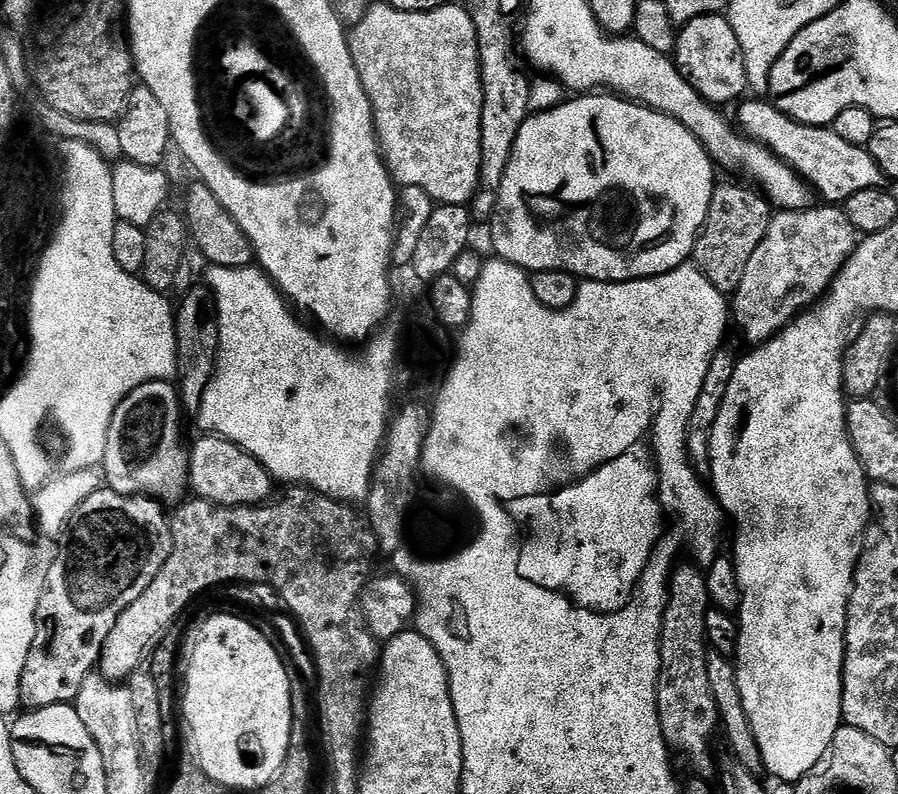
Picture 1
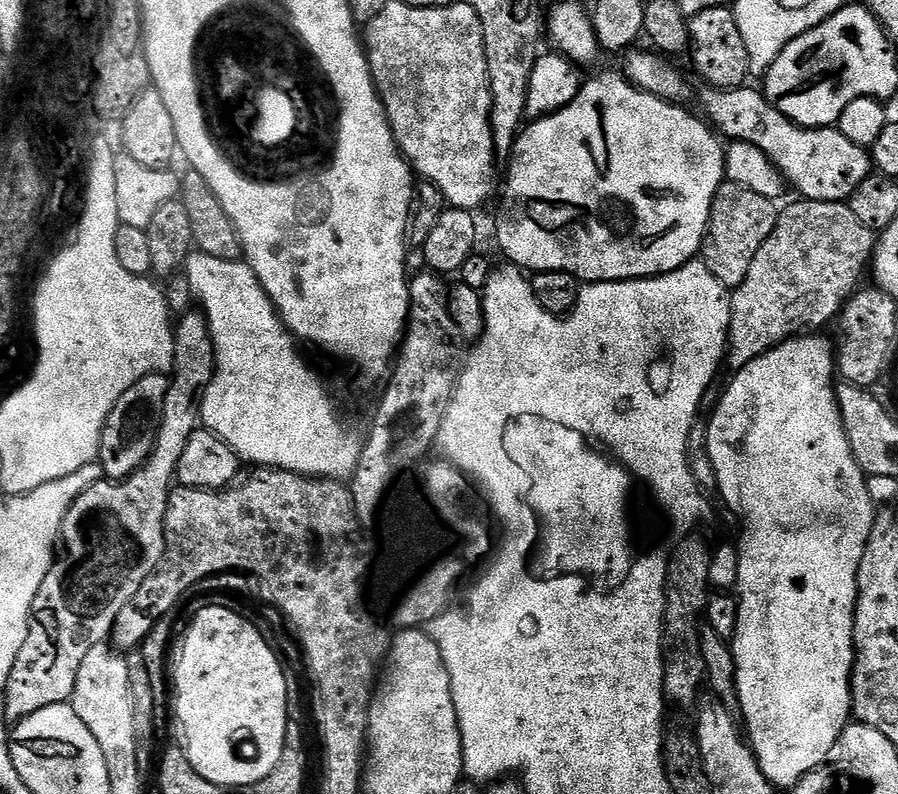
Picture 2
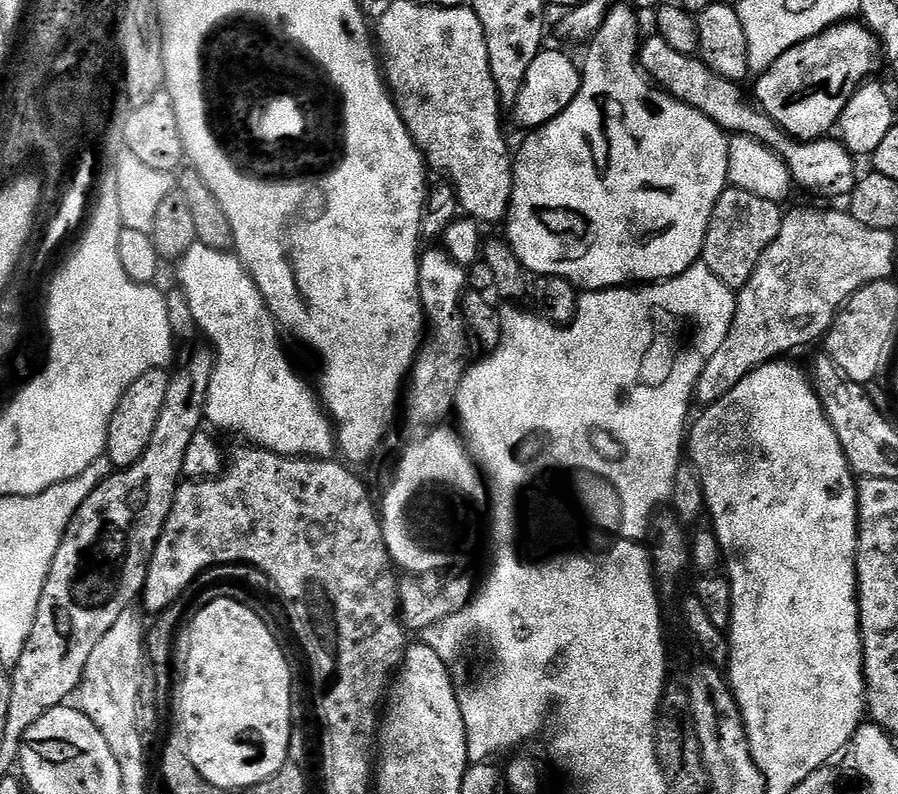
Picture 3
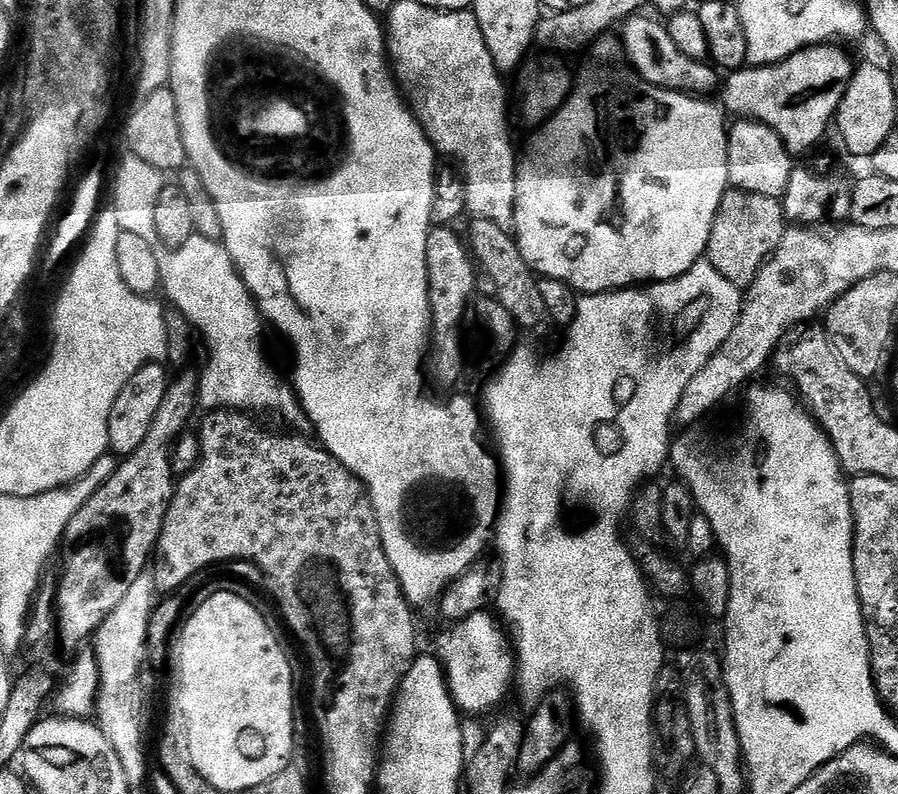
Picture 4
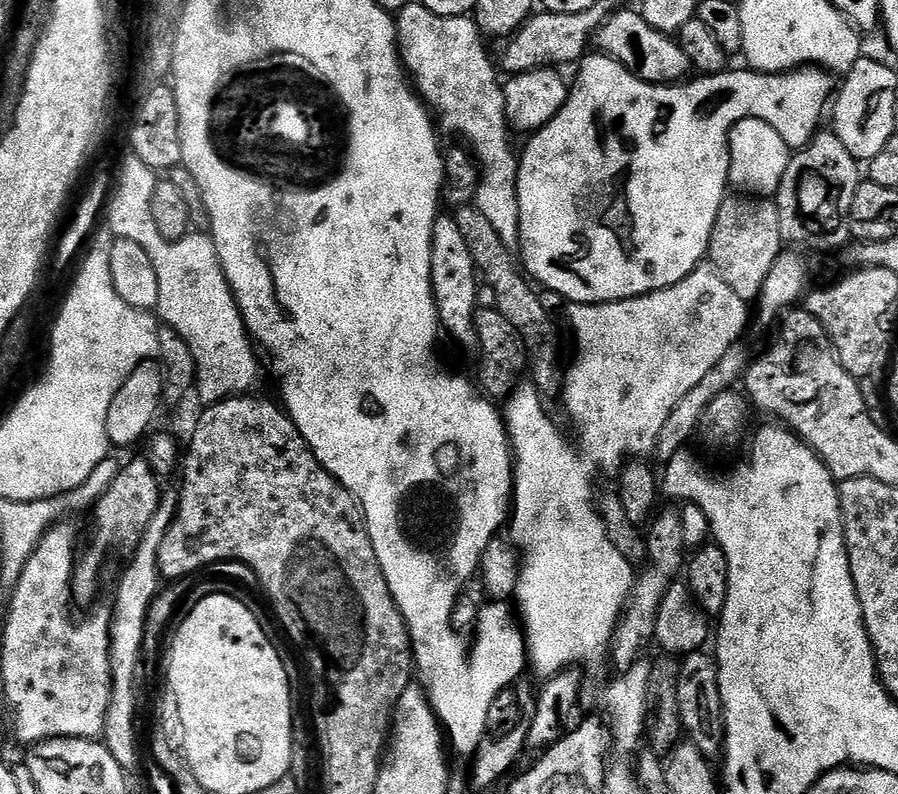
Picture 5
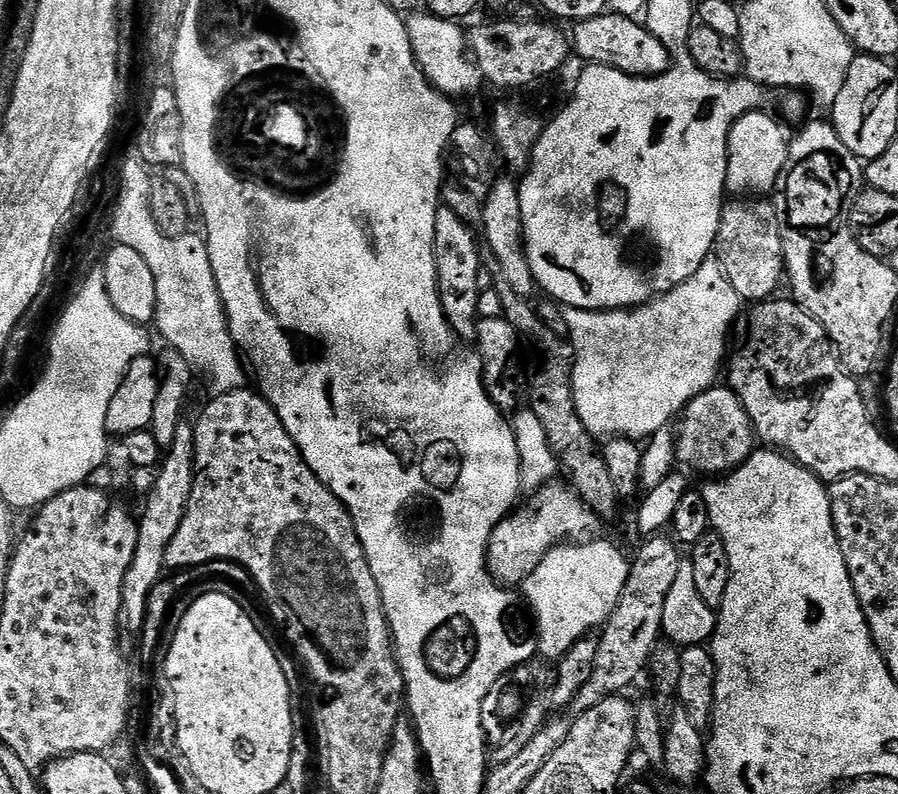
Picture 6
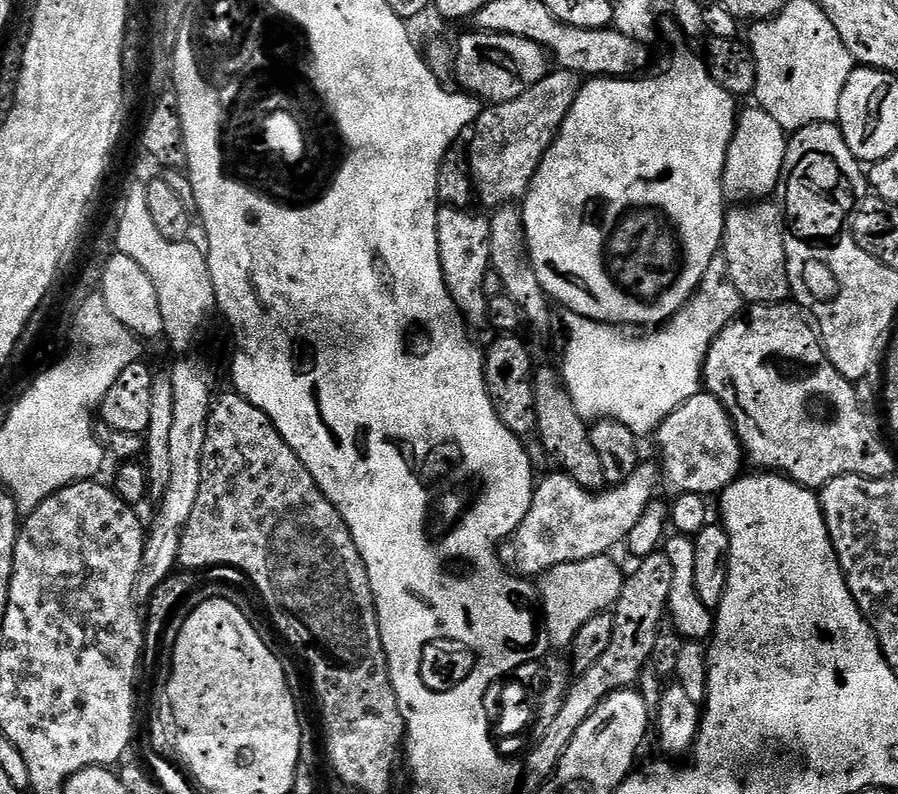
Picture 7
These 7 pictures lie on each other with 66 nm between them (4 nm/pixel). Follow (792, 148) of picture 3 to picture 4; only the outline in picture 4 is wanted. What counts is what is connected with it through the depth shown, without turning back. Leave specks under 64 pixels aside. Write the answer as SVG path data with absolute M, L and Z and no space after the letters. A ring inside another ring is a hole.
M637 14L623 21L622 47L632 71L655 88L684 92L688 96L711 97L712 91L721 87L721 73L711 63L682 54L682 50L678 50L676 43L670 39L667 27L659 19L656 20L651 20L648 14Z

